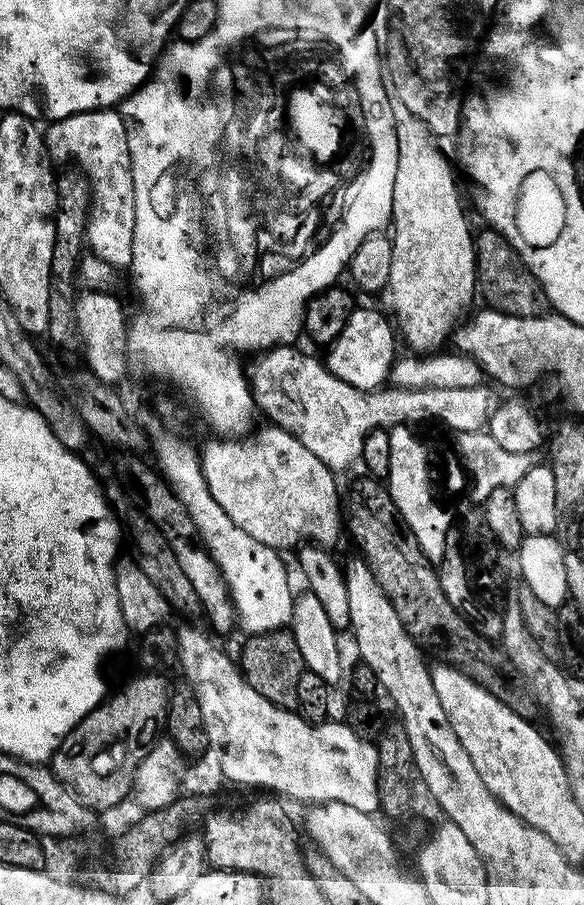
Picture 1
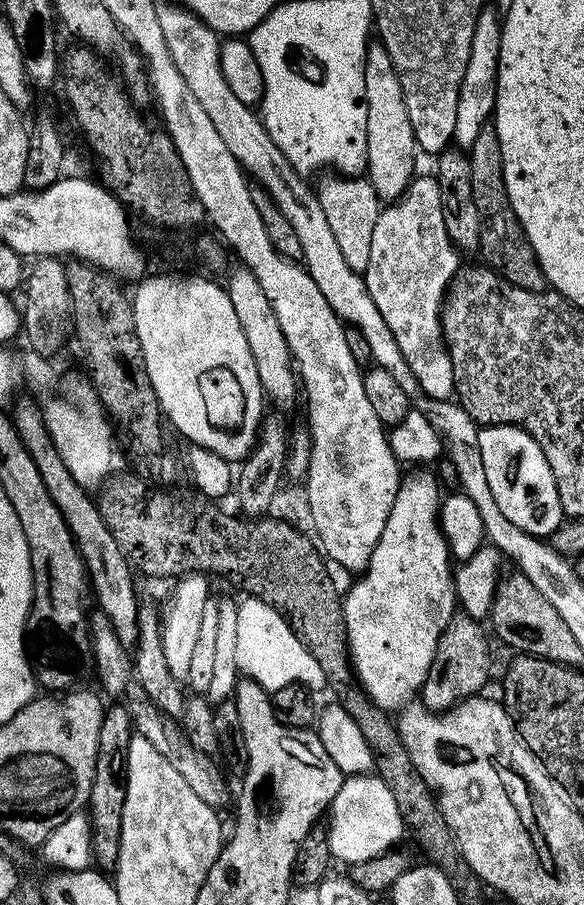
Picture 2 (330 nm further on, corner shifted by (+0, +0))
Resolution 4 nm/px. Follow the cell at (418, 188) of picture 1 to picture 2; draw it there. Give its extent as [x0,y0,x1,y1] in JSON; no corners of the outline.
[364,42,418,202]

